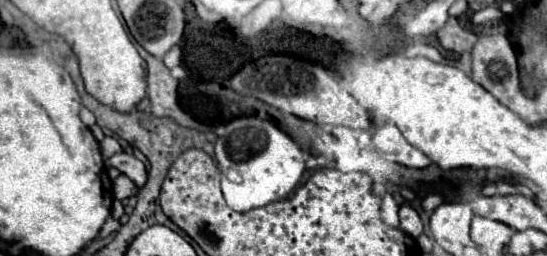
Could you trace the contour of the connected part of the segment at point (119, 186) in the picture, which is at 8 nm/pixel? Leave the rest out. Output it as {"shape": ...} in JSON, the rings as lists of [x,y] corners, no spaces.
{"shape":[[[120,174],[120,176],[114,180],[114,196],[116,196],[118,200],[124,200],[124,198],[128,198],[128,196],[136,196],[136,192],[138,192],[138,188],[134,186],[134,182],[132,182],[128,176]]]}

